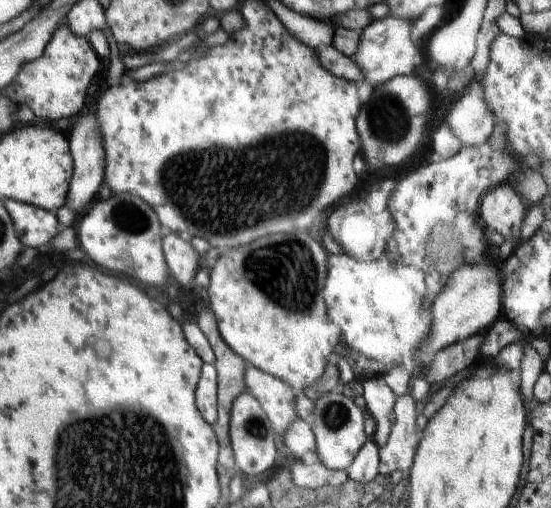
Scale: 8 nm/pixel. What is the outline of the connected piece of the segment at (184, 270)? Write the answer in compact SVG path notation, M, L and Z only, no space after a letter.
M165 232L162 250L172 282L187 285L194 281L199 270L198 253L190 242L180 239L175 233Z

